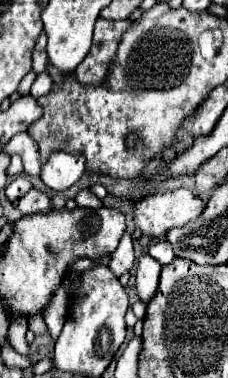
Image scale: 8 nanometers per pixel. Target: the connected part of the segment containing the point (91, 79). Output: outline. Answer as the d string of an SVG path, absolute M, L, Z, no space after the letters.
M98 19L94 27L94 41L90 53L76 67L76 81L80 85L102 85L108 77L108 69L112 59L116 57L116 49L120 45L122 35L132 27L132 19L124 21L108 21Z

